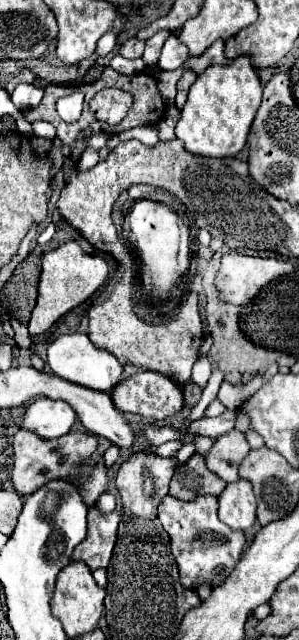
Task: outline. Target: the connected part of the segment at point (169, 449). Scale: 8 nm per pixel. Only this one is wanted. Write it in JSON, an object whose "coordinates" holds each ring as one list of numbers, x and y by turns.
{"coordinates":[[168,441,168,443,164,443,164,445,158,445,158,447,154,447,152,451,156,451,158,455,164,455,164,457,170,457,170,455,174,455,178,449,182,449,182,441]]}

